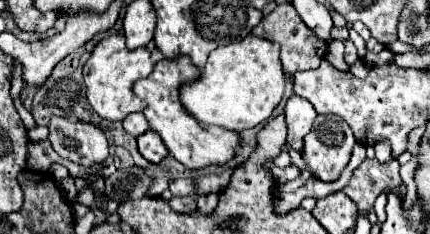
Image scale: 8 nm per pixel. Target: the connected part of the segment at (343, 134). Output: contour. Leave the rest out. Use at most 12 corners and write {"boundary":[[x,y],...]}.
{"boundary":[[318,115],[302,159],[320,181],[336,181],[354,133],[342,117]]}

